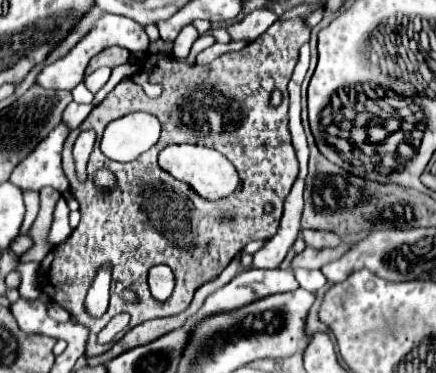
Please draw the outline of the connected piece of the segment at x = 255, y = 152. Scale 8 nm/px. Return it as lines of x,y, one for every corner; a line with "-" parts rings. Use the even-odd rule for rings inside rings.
301,17
295,19
277,19
261,37
257,37
253,43
249,43
247,47
243,47
241,51
231,51
231,53
223,53
221,57
217,57
215,61
211,61
209,65
201,67
201,65
185,65
175,61
171,55
165,53
157,53
149,57
149,81
151,83
161,83
165,89
161,93
161,97
157,99
149,99
143,89
139,85
135,85
131,79
123,79
89,115
87,119
69,133
65,147
63,147
63,171
69,179
69,187
73,197
79,201
79,211
81,211
81,221
77,225
77,229
59,245
55,245
47,257
41,261
41,277
39,285
41,291
47,293
51,297
51,301
59,303
61,307
65,307
75,319
77,323
89,327
89,341
87,341
87,349
85,355
101,355
105,351
109,351
109,343
107,345
99,345
97,343
97,333
117,315
117,313
129,313
131,315
131,323
127,327
135,327
143,321
149,319
157,319
157,317
169,317
169,315
177,315
181,311
185,311
193,299
195,289
199,289
203,283
215,279
229,263
231,259
249,243
249,241
267,241
277,233
279,227
279,219
283,215
283,201
291,191
291,185
299,173
299,163
295,157
295,151
291,147
291,135
289,135
289,117
287,117
287,109
289,109
289,97
287,97
287,83
291,79
293,67
297,63
299,57
299,47
303,43
309,41
311,29
307,27
307,23
-
279,89
283,93
283,101
279,107
273,107
269,103
271,93
-
133,111
149,111
155,117
159,117
161,121
161,137
157,141
157,145
153,145
153,149
145,151
139,159
131,161
131,163
115,163
111,159
107,159
101,149
99,149
99,139
103,135
103,129
107,127
109,121
119,119
127,113
-
85,129
93,129
97,133
97,141
93,147
93,153
89,157
87,163
87,181
81,185
75,177
75,169
73,169
73,143
77,139
77,135
-
171,143
201,143
207,147
213,147
217,151
221,151
239,171
239,187
227,195
223,201
207,201
201,195
197,195
197,191
189,185
179,185
179,181
175,177
171,177
169,173
165,173
159,165
157,165
157,155
163,147
171,145
-
99,169
109,169
115,177
117,183
113,189
109,191
97,191
97,185
93,181
95,173
-
265,203
273,203
273,211
269,215
265,215
263,207
-
219,213
233,213
235,219
233,223
221,223
219,221
-
103,261
109,261
113,265
113,281
111,281
111,299
109,299
109,307
105,311
103,317
91,317
85,311
85,297
87,297
87,289
91,287
91,281
95,277
95,271
99,269
99,265
103,265
-
159,263
171,263
171,269
175,273
175,291
169,297
169,301
165,303
157,303
151,295
149,295
149,287
147,287
147,271
153,265
-
125,287
133,287
137,291
137,303
125,305
117,301
117,293
121,293

